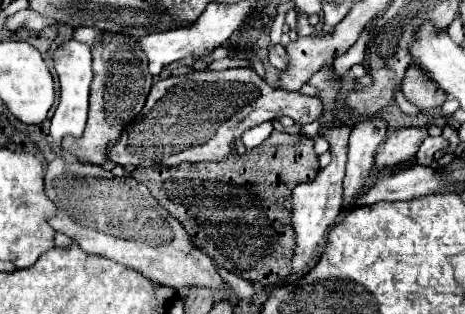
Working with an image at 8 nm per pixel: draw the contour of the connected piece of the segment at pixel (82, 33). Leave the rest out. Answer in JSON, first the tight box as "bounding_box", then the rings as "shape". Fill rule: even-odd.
{"bounding_box":[73,28,99,44],"shape":[[[77,28],[75,32],[73,32],[73,38],[75,40],[81,40],[81,42],[85,42],[85,44],[93,44],[95,42],[95,38],[99,36],[99,30],[95,30],[95,28]]]}

